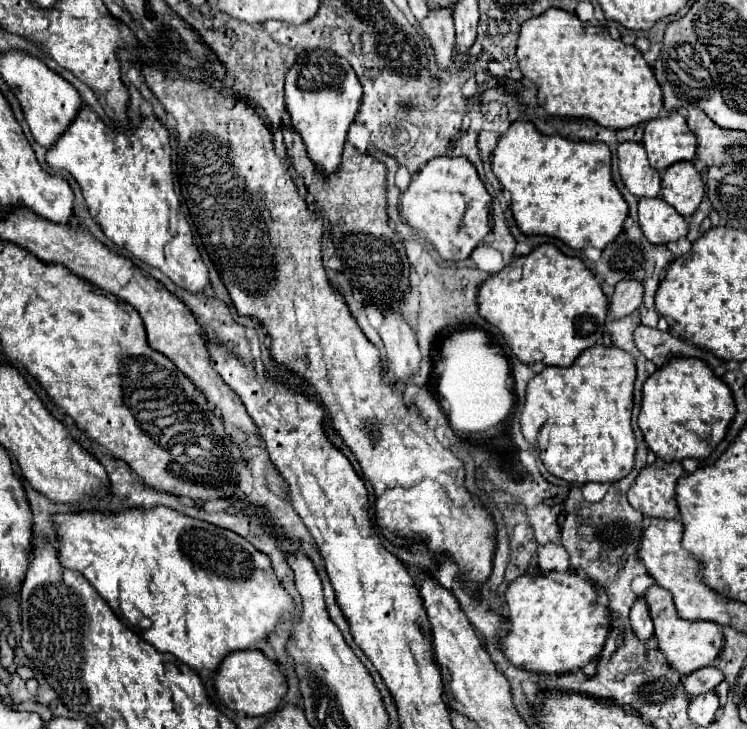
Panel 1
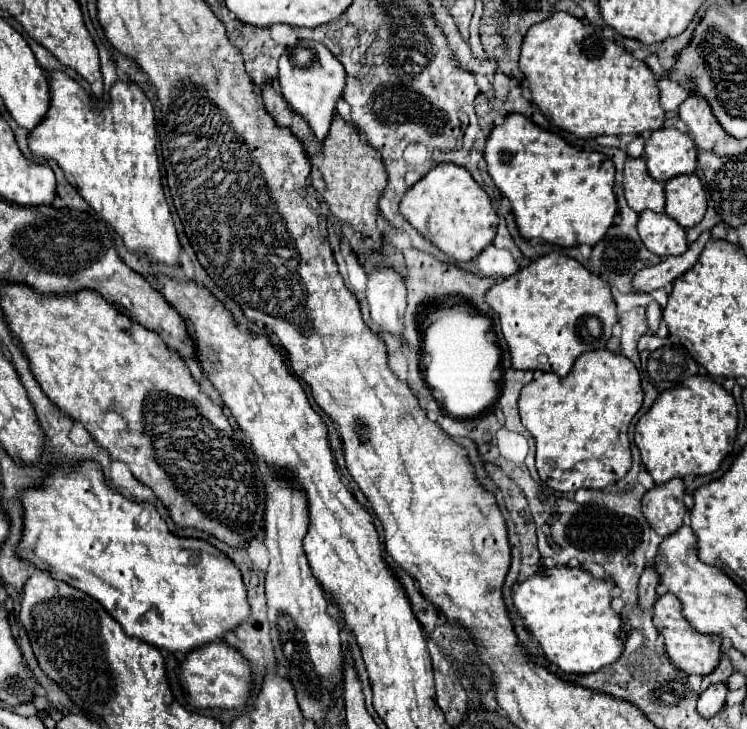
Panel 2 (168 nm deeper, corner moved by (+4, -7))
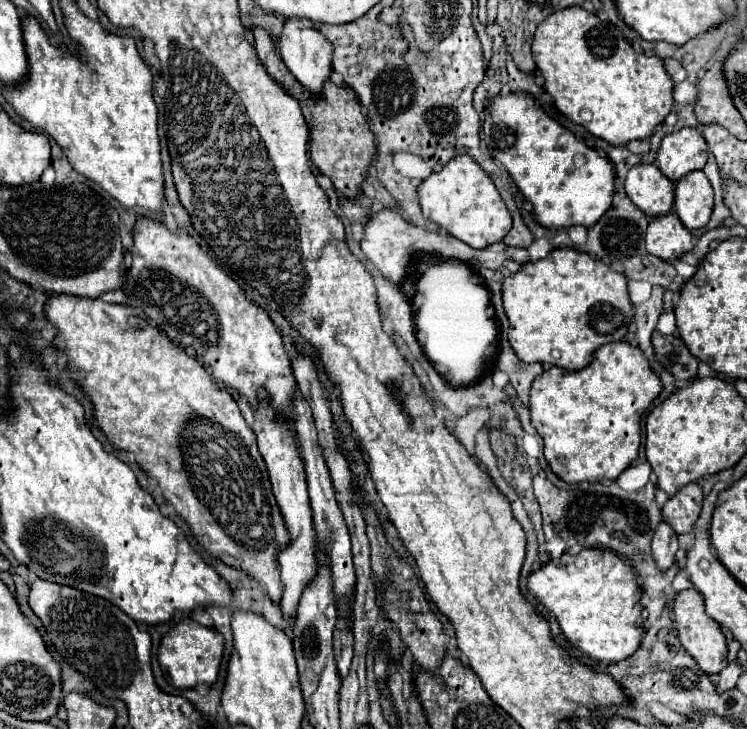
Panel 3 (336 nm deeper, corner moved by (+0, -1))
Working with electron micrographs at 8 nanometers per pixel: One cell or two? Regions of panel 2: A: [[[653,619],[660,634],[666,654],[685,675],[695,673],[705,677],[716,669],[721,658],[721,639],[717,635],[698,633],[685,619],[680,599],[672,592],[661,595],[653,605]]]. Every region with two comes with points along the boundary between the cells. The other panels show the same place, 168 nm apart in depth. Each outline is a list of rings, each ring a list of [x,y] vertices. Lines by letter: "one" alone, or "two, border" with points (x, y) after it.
A: one

